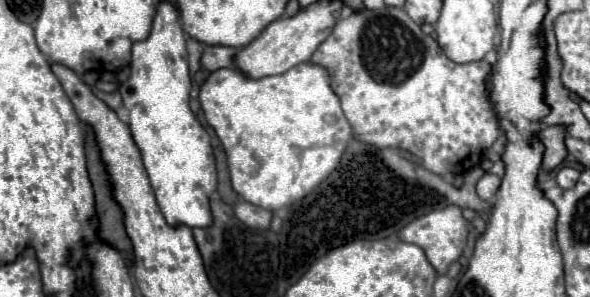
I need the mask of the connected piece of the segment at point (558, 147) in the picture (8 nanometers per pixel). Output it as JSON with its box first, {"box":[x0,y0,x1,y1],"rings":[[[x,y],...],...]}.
{"box":[536,127,568,171],"rings":[[[544,127],[536,133],[536,137],[544,145],[544,157],[542,157],[544,171],[554,171],[556,167],[560,167],[564,163],[564,159],[568,155],[568,151],[564,147],[564,135],[566,135],[564,127]]]}

